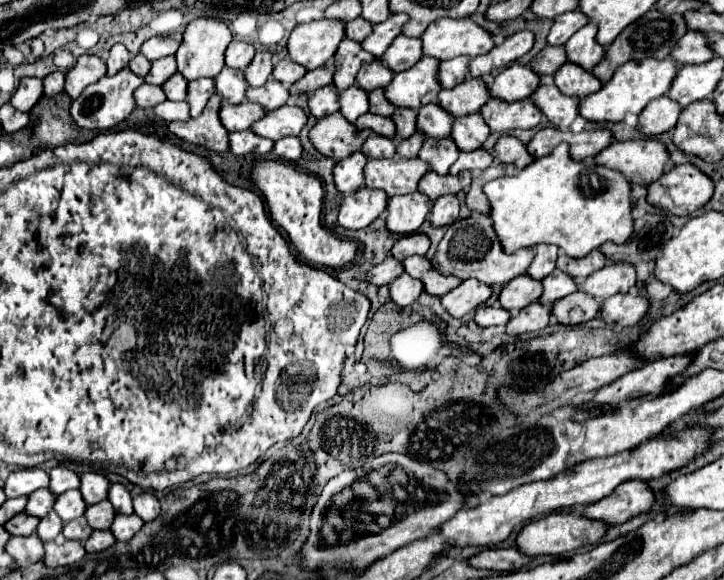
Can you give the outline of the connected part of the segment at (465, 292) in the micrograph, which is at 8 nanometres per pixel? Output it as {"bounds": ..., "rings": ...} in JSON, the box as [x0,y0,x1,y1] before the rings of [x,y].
{"bounds":[440,280,490,318],"rings":[[[464,280],[460,282],[458,288],[454,288],[452,292],[444,294],[440,298],[442,306],[446,308],[446,312],[452,316],[452,318],[462,318],[466,316],[468,312],[476,310],[476,306],[484,304],[488,298],[490,298],[490,288],[478,280]]]}

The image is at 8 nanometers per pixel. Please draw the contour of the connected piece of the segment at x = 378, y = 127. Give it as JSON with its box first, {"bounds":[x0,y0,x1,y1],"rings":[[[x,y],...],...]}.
{"bounds":[354,114,394,138],"rings":[[[364,114],[356,120],[354,124],[358,130],[364,130],[364,128],[370,128],[374,134],[380,134],[380,136],[386,136],[386,138],[394,138],[394,122],[390,118],[384,118],[384,116],[376,116],[376,114]]]}

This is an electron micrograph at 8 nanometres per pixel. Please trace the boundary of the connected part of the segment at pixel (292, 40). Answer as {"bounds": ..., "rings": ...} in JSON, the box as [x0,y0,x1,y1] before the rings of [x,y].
{"bounds":[288,20,344,70],"rings":[[[314,20],[308,24],[298,24],[288,38],[288,58],[306,70],[316,70],[324,66],[336,52],[340,40],[344,38],[344,22],[336,20]]]}

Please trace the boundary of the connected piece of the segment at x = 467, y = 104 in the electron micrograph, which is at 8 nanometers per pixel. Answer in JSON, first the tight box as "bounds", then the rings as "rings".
{"bounds":[438,78,490,118],"rings":[[[470,78],[460,82],[460,86],[450,90],[440,90],[438,106],[452,114],[454,118],[478,112],[490,100],[488,90],[480,78]]]}

